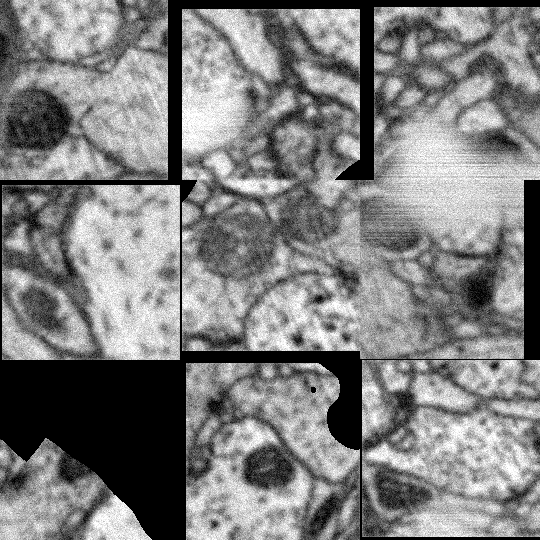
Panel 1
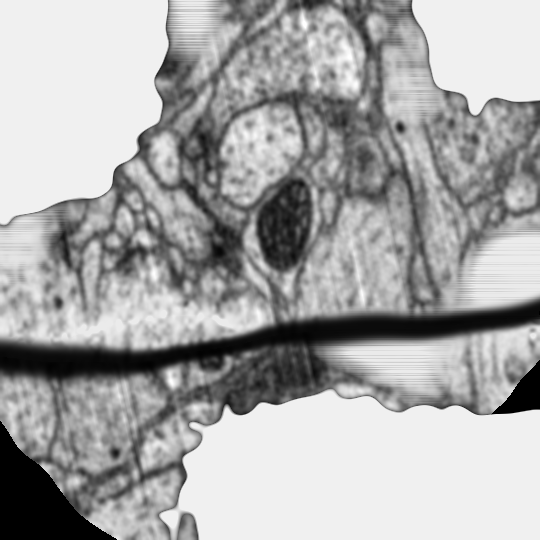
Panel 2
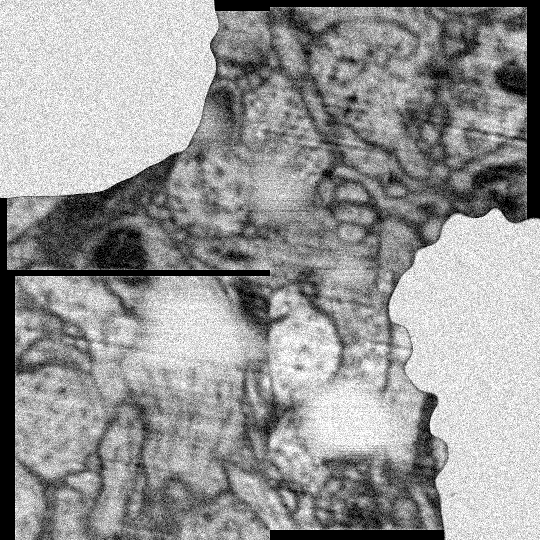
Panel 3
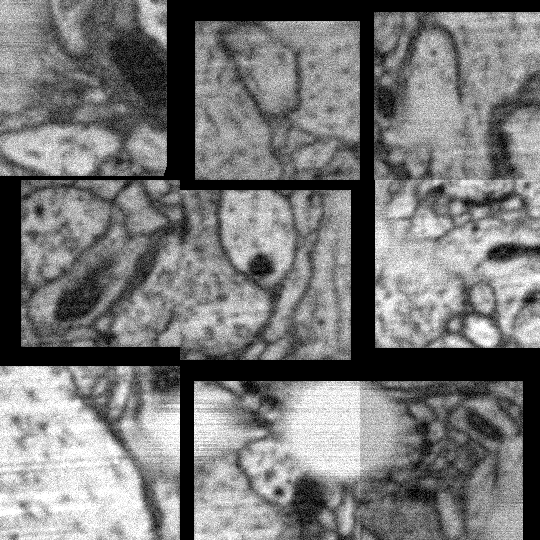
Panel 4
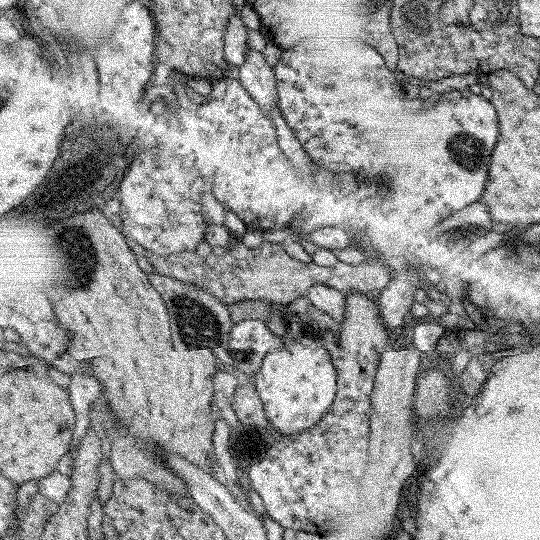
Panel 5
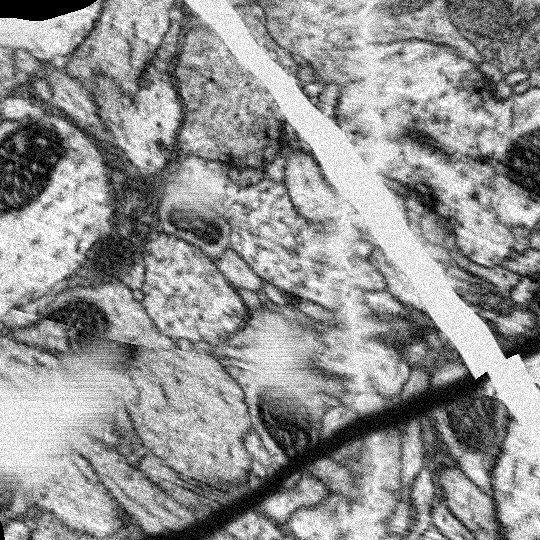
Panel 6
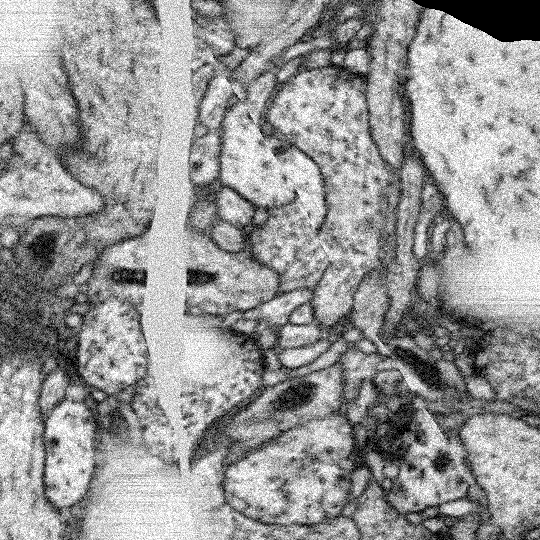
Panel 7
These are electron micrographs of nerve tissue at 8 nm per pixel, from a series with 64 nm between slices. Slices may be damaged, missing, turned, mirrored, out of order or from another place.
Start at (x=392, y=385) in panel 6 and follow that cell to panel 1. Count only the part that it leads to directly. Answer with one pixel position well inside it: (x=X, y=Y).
(x=481, y=117)

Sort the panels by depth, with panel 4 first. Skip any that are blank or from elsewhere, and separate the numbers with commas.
4, 7, 3, 5, 1, 2, 6

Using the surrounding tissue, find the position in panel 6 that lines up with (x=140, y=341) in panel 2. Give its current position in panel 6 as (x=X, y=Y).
(x=282, y=208)

